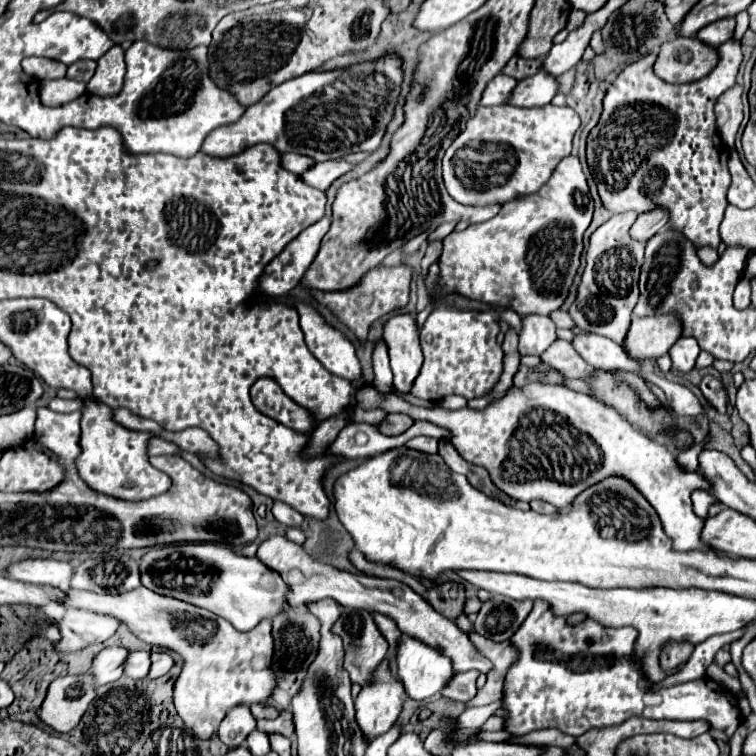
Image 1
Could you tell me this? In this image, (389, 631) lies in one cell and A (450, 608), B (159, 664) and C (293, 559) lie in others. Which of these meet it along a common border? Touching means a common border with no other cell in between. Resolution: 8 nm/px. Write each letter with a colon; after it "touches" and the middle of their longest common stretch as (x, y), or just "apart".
A: apart
B: apart
C: touches (391, 618)

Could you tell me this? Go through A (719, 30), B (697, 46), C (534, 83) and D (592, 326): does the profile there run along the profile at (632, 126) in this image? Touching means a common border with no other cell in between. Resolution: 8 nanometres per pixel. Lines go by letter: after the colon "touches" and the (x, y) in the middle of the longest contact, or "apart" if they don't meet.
A: touches (725, 41)
B: touches (686, 82)
C: apart
D: touches (626, 212)

